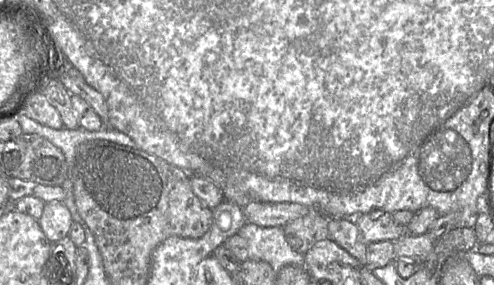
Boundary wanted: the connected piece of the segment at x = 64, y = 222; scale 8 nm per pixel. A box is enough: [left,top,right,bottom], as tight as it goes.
[38,202,73,243]

